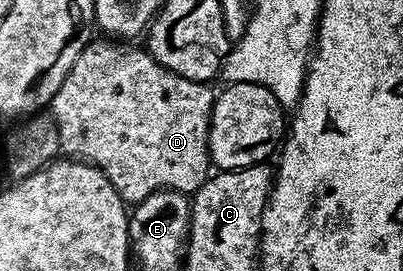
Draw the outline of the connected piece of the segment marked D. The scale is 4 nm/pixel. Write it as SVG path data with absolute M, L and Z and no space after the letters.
M108 37L93 38L70 65L66 81L58 85L50 104L56 122L61 152L69 159L92 163L106 173L110 185L124 198L125 204L140 203L155 191L194 193L210 177L208 130L217 92L206 83L190 81L170 73L143 46L121 45Z

